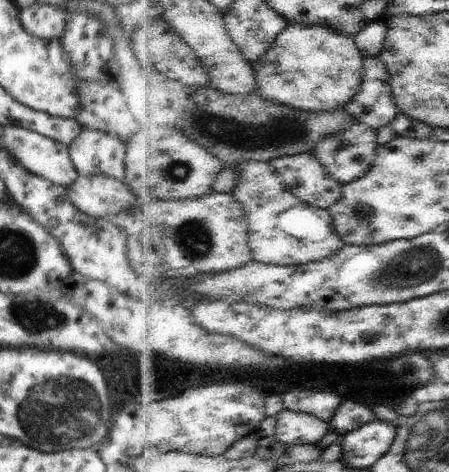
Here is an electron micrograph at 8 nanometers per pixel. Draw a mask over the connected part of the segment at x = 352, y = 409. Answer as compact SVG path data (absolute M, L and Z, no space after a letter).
M350 399L344 401L342 407L336 413L336 417L334 417L332 428L336 429L344 437L349 433L364 429L366 425L378 421L376 413L372 410L360 401L356 403Z

